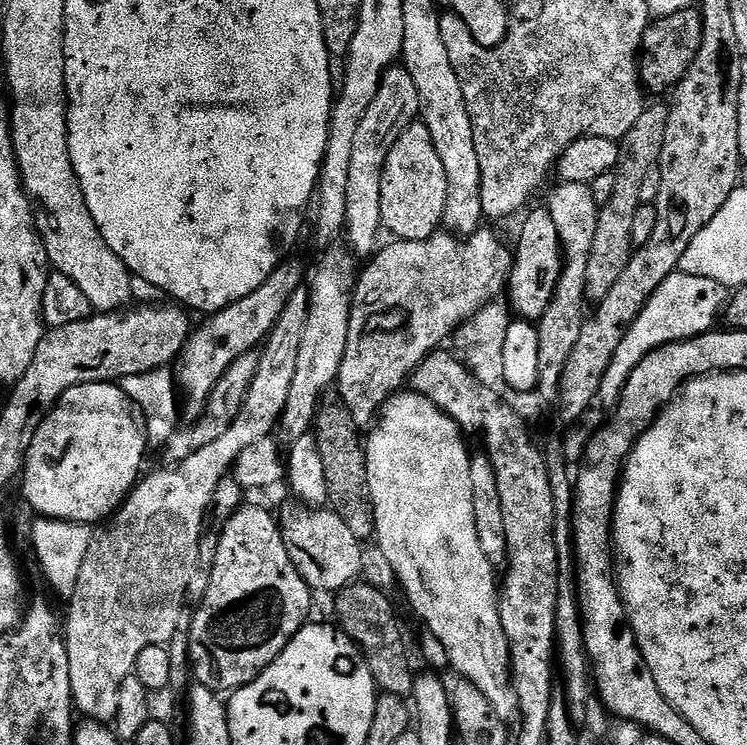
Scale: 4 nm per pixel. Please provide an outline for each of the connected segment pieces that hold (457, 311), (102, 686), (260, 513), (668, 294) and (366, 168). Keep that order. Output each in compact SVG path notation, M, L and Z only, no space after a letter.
M481 226L467 238L461 238L447 230L441 230L434 233L430 238L425 240L398 240L393 239L392 244L388 244L379 249L367 261L368 264L363 265L362 271L359 273L356 281L356 287L352 293L352 313L350 314L350 334L347 335L345 357L342 358L341 370L335 380L335 387L340 387L338 399L344 405L345 410L350 414L350 418L354 418L357 428L368 430L375 425L381 407L388 401L391 396L396 395L409 383L412 371L421 364L426 357L441 347L440 344L448 335L455 333L471 316L476 316L496 295L503 293L508 287L508 276L512 273L512 261L514 252L511 247L508 248L500 241L500 236L496 232L491 232L488 226Z
M301 290L286 302L286 310L262 345L258 374L254 374L250 392L230 430L190 458L149 476L147 473L119 511L93 531L78 586L67 601L68 624L66 620L62 628L70 658L72 702L75 711L89 721L115 721L118 690L126 677L133 675L138 654L146 646L167 645L178 632L214 486L233 471L246 446L277 431L297 369L309 299L309 293Z
M245 503L224 524L206 598L190 616L192 629L187 632L188 659L195 683L217 694L231 694L254 682L305 627L311 601L312 589L302 574L298 574L290 558L277 517L256 504Z
M679 270L673 272L670 278L666 278L666 282L662 282L662 286L658 286L658 290L654 290L638 318L634 318L630 330L626 330L622 342L618 342L618 350L614 350L614 359L606 370L597 396L599 405L603 405L608 412L613 411L630 374L634 374L642 358L646 358L654 350L667 344L677 344L679 340L693 340L695 336L703 336L705 332L713 331L715 324L712 323L719 312L721 315L725 304L724 285L710 278L687 276Z
M393 66L384 71L378 92L370 108L362 117L358 134L354 137L354 151L350 157L350 179L346 185L346 222L343 231L348 234L346 244L357 257L368 258L377 251L376 239L382 233L382 174L386 158L394 142L420 116L418 86L403 66Z

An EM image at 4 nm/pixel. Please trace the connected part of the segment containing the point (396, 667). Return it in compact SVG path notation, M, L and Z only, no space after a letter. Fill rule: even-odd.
M357 582L348 585L341 592L335 593L336 597L336 619L340 631L345 632L348 637L360 648L364 660L370 666L372 676L376 680L376 687L381 693L389 692L392 696L411 697L412 687L416 681L412 664L408 661L408 648L404 645L404 632L400 629L400 620L396 617L396 608L375 588L372 584Z

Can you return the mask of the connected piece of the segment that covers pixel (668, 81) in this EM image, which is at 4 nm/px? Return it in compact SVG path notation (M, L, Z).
M695 7L678 10L676 14L653 19L640 43L638 67L640 83L649 93L675 89L690 70L698 50L702 46L702 18Z

